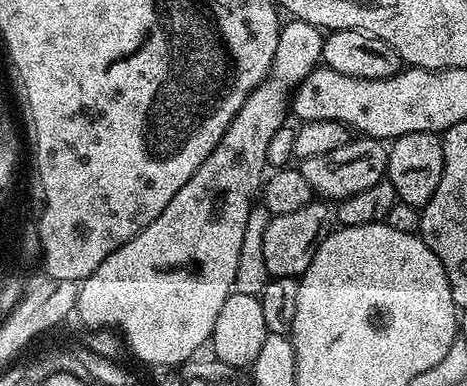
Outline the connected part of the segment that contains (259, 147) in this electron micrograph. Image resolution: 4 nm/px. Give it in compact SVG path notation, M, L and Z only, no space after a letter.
M289 19L282 24L269 76L251 91L251 95L247 95L243 107L239 107L231 119L215 151L203 159L199 171L195 171L195 175L191 175L191 179L179 187L175 199L163 207L154 221L147 223L143 231L120 245L114 253L107 255L107 259L103 259L103 263L91 271L89 278L80 282L75 315L89 327L88 330L116 331L129 353L131 351L139 360L151 365L180 366L192 360L198 354L196 352L208 344L216 316L237 284L243 231L247 231L249 213L263 184L268 145L275 133L286 124L285 113L287 117L291 109L291 91L296 90L302 79L322 64L324 42L325 33L311 23Z

